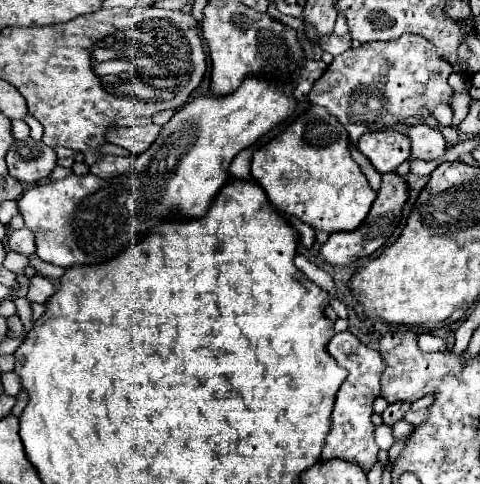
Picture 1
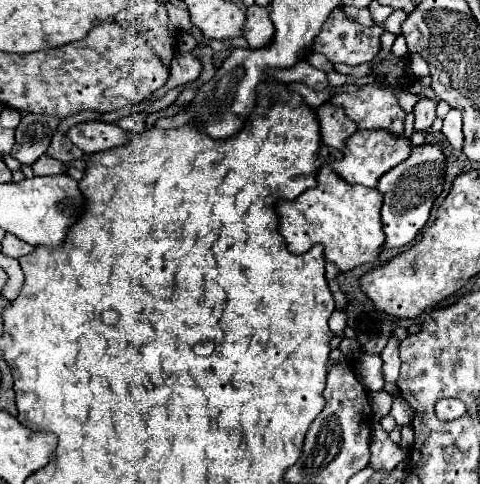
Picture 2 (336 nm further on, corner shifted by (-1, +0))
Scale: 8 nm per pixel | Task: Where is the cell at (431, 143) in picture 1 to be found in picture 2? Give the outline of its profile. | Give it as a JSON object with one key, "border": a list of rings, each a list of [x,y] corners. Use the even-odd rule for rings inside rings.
{"border":[[[419,98],[419,102],[415,104],[415,130],[417,132],[425,132],[431,124],[433,124],[433,118],[435,118],[435,106],[437,102],[431,100],[431,98]]]}

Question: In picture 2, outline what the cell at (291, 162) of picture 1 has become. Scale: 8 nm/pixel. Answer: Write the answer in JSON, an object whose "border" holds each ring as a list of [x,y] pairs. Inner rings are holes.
{"border":[[[323,146],[321,156],[325,158],[325,164],[317,174],[319,186],[303,192],[291,202],[283,200],[277,204],[281,234],[293,254],[305,254],[315,244],[321,244],[325,258],[333,262],[339,272],[349,272],[361,264],[375,262],[381,254],[381,248],[385,244],[385,234],[381,228],[383,194],[377,188],[351,186],[343,182],[343,178],[331,170],[331,162],[339,158],[339,150]]]}

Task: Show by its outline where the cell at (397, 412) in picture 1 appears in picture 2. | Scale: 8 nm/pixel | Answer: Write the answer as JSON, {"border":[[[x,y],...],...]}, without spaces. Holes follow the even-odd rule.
{"border":[[[397,396],[393,402],[390,415],[393,416],[398,425],[404,426],[412,422],[413,409],[405,399]]]}

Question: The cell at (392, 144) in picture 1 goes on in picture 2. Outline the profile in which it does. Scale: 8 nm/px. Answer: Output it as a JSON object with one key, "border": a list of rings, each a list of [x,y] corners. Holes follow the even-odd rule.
{"border":[[[357,130],[343,148],[341,160],[335,160],[331,164],[333,172],[337,172],[347,184],[361,184],[367,188],[375,188],[379,178],[395,168],[399,162],[403,162],[409,156],[411,144],[407,138],[391,138],[391,134],[381,130]]]}

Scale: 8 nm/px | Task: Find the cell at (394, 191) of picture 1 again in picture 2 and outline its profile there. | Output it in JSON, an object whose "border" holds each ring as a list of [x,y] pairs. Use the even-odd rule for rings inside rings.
{"border":[[[421,144],[411,148],[411,156],[389,170],[379,180],[377,190],[385,196],[383,200],[383,230],[385,230],[385,248],[401,248],[407,246],[417,232],[425,226],[427,220],[417,220],[417,206],[433,206],[437,196],[443,192],[445,182],[445,154],[439,144]]]}

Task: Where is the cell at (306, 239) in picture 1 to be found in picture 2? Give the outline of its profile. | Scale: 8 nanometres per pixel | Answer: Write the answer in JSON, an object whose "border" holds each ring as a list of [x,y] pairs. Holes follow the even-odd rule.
{"border":[[[335,310],[331,314],[331,320],[329,320],[329,328],[335,336],[343,338],[343,328],[345,328],[345,322],[347,322],[347,314],[343,310]]]}

